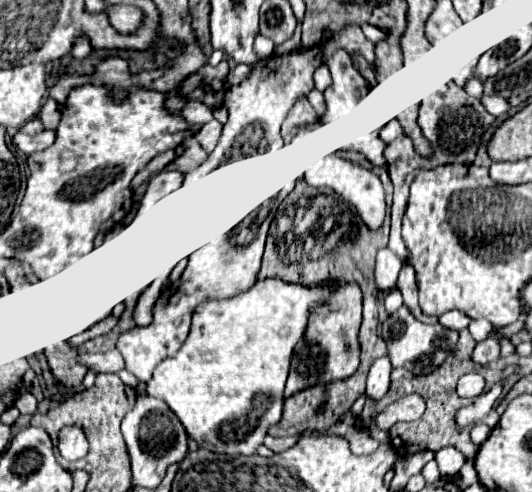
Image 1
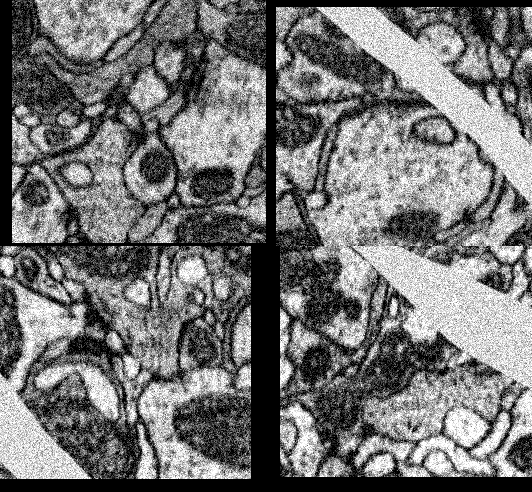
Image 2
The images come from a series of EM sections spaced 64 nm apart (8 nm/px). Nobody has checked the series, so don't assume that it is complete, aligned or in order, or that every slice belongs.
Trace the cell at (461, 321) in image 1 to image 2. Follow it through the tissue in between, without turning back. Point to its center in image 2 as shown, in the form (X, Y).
(507, 251)

